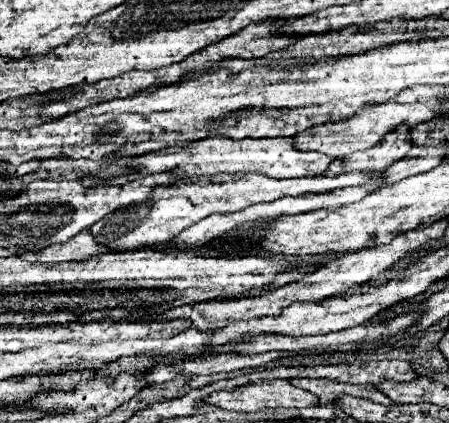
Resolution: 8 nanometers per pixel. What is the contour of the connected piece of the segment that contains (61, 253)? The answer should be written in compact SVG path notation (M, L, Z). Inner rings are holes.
M81 230L77 236L73 236L71 240L63 242L63 244L53 244L47 246L43 250L37 252L25 252L21 254L21 258L31 260L31 262L63 262L63 260L87 260L87 258L95 258L99 254L107 254L113 252L111 248L99 244L89 230Z

